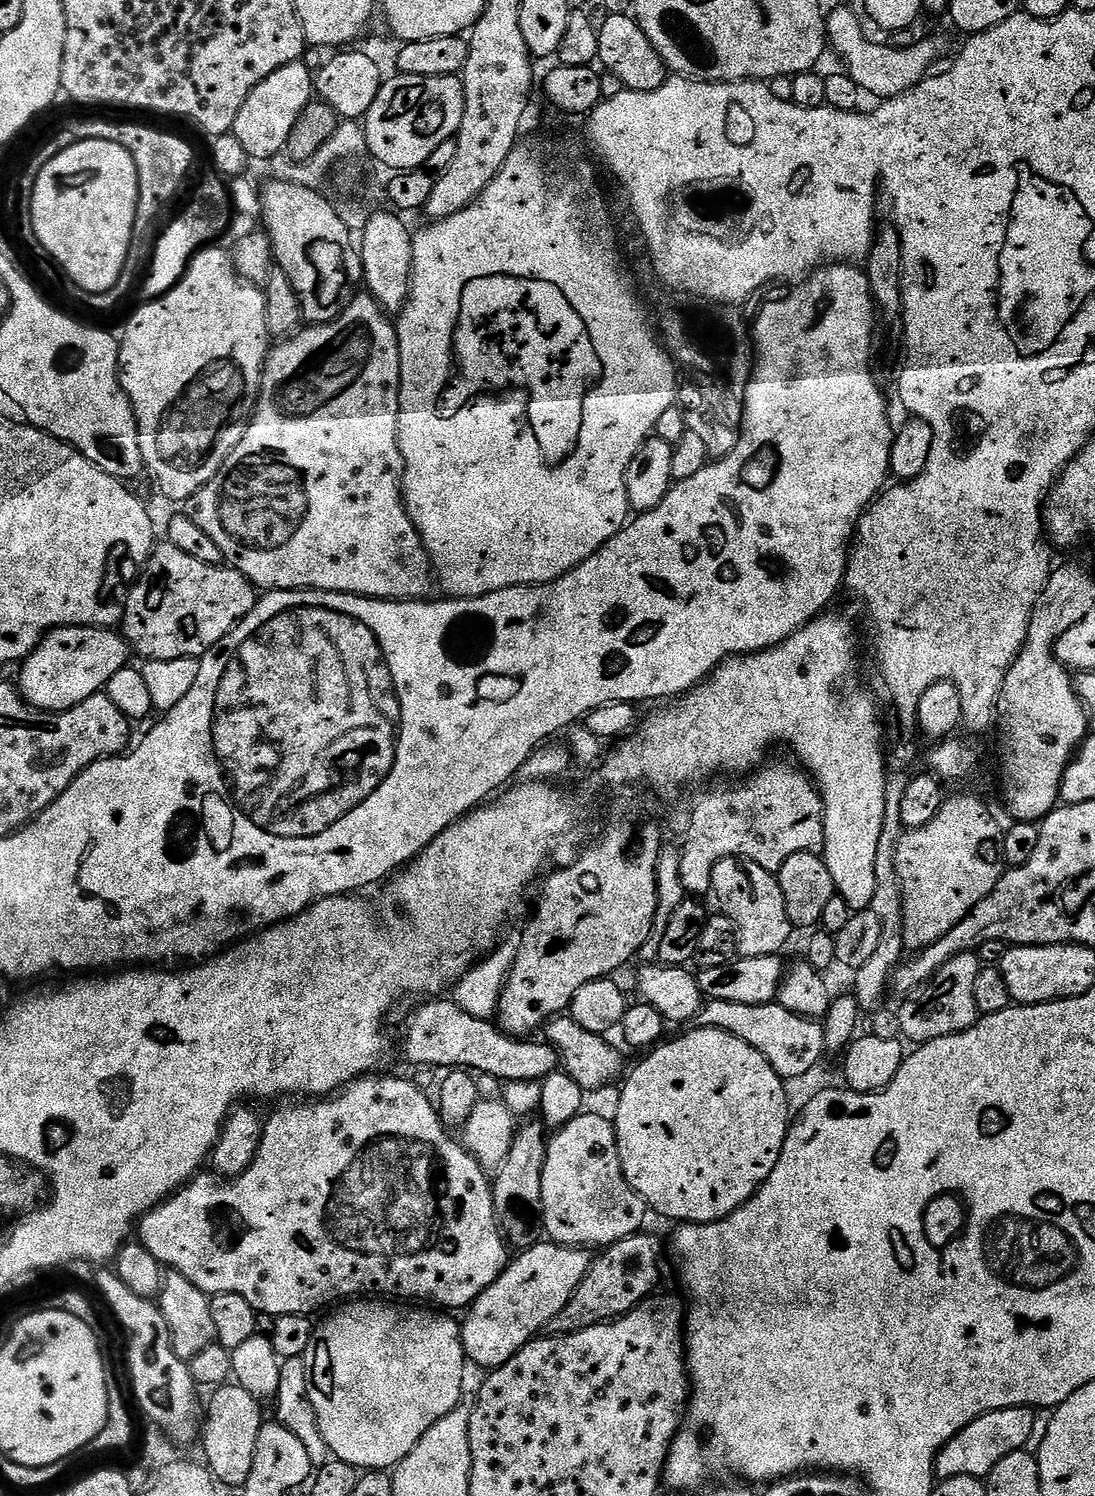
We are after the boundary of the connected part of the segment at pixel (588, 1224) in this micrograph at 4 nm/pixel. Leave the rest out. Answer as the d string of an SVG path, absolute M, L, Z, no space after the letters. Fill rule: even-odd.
M585 1111L566 1122L551 1133L548 1141L548 1153L542 1170L542 1217L547 1239L554 1244L563 1244L565 1248L585 1250L603 1250L610 1244L616 1244L627 1236L637 1235L644 1224L646 1205L644 1200L630 1187L624 1177L622 1162L616 1145L616 1125L604 1116L595 1116Z

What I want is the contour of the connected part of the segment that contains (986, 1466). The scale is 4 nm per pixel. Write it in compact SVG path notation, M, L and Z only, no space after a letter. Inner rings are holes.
M1007 1408L982 1414L970 1426L958 1430L954 1438L936 1455L935 1475L940 1480L949 1480L955 1476L979 1476L987 1478L1006 1458L1006 1454L1014 1454L1026 1446L1026 1438L1030 1438L1030 1430L1034 1427L1036 1412L1030 1408Z

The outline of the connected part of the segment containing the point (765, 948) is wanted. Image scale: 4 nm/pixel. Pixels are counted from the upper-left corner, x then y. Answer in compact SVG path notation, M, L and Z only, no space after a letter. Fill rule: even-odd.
M732 856L718 866L714 866L712 871L712 892L716 900L720 903L719 911L730 918L736 927L736 950L740 956L774 956L783 953L783 948L787 946L788 939L794 935L794 929L790 918L786 914L786 898L782 898L780 881L775 875L762 866L758 866L749 860L735 860Z

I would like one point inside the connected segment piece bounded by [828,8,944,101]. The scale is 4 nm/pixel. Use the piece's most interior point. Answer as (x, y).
(879, 69)

